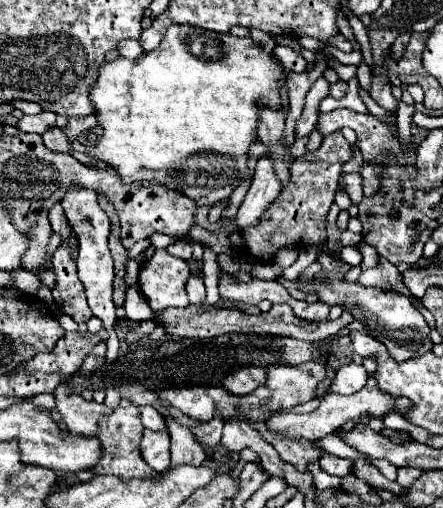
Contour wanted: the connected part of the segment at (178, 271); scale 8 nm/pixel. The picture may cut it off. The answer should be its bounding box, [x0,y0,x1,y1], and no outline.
[140,249,190,313]

